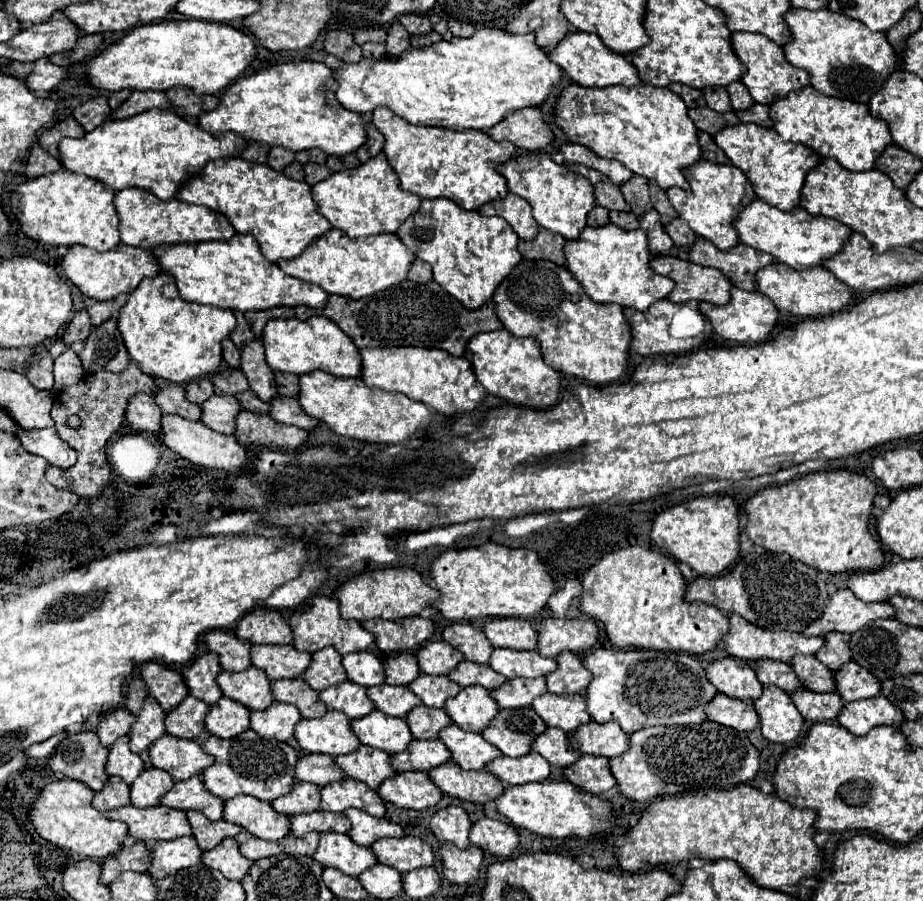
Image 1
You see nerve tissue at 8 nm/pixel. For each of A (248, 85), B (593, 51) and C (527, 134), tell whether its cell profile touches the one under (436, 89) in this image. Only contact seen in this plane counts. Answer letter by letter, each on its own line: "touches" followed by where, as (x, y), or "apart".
A: touches (338, 101)
B: touches (554, 62)
C: touches (510, 111)

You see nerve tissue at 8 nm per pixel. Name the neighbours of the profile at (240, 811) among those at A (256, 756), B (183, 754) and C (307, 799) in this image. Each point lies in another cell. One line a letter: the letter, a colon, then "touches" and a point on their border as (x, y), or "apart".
A: touches (249, 795)
B: apart
C: touches (276, 810)

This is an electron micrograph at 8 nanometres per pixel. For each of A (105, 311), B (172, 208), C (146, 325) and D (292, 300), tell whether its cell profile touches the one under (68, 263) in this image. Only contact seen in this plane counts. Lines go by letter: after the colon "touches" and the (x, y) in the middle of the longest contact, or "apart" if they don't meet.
A: touches (102, 301)
B: touches (135, 246)
C: touches (142, 279)
D: touches (156, 260)

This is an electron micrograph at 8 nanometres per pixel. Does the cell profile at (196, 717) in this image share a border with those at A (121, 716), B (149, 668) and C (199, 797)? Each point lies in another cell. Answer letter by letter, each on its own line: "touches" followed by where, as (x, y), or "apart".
A: apart
B: touches (178, 703)
C: apart

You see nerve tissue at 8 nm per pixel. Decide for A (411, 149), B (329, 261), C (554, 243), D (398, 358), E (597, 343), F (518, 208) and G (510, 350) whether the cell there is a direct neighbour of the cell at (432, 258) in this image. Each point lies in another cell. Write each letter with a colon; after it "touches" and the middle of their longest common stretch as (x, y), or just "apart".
A: touches (450, 200)
B: touches (404, 245)
C: touches (518, 249)
D: apart
E: touches (504, 278)
F: touches (504, 220)
G: apart

